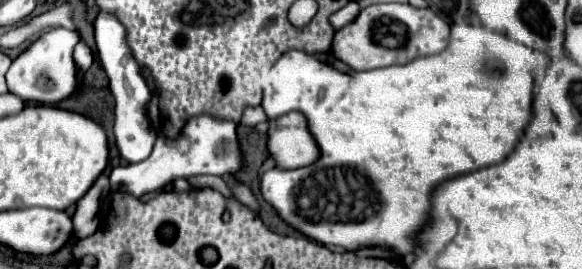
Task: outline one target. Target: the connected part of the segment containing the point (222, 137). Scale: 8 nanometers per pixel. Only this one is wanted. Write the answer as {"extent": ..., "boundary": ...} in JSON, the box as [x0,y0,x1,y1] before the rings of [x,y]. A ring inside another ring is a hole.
{"extent":[110,115,242,197],"boundary":[[[198,115],[188,121],[188,149],[176,149],[174,141],[164,139],[164,135],[158,135],[154,143],[154,151],[148,159],[136,165],[128,167],[116,167],[110,171],[110,191],[128,193],[134,197],[142,197],[146,193],[152,193],[180,177],[188,179],[194,175],[222,175],[235,174],[242,168],[242,151],[237,137],[237,124],[222,121],[214,115]]]}

